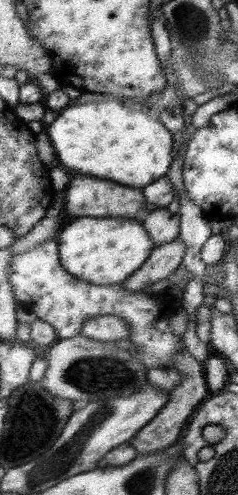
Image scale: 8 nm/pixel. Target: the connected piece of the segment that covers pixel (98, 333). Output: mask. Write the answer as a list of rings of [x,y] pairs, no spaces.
[[[104,315],[90,317],[81,328],[81,335],[92,340],[115,342],[130,337],[129,324],[121,317]]]

